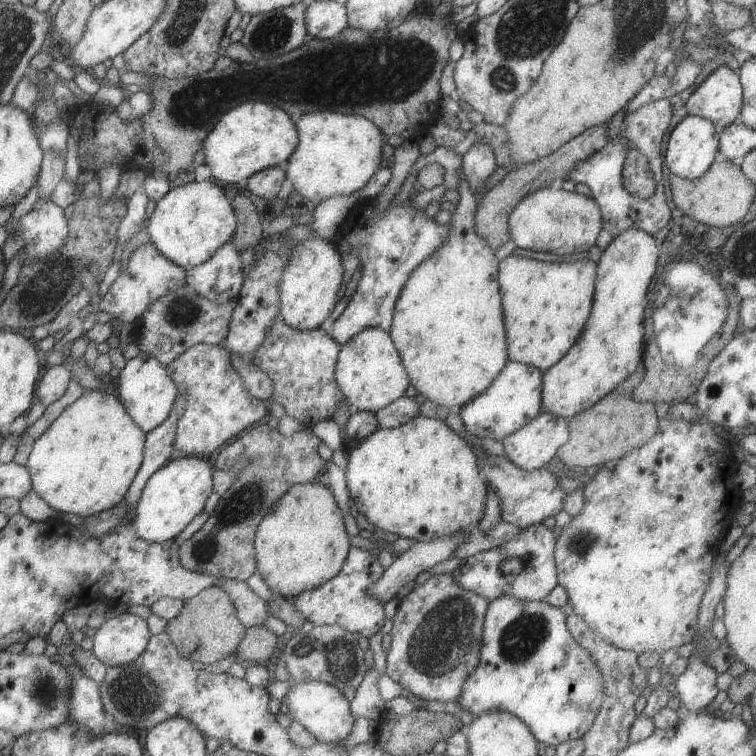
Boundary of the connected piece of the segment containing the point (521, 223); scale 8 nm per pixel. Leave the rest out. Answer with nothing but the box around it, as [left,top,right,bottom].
[507,186,602,256]

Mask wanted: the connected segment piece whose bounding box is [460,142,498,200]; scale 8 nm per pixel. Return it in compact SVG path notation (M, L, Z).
M475 142L463 154L460 168L472 193L478 196L477 200L482 194L481 189L483 190L484 183L497 167L493 151L488 144L483 144L483 142Z

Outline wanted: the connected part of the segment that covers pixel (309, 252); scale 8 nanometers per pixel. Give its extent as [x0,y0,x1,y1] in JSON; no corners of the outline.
[279,239,343,330]

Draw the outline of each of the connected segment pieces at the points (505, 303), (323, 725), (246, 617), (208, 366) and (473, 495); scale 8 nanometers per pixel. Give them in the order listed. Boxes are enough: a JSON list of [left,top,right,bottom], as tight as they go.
[[498,255,596,370],[280,680,354,746],[212,576,269,627],[165,344,269,456],[344,415,487,542]]

